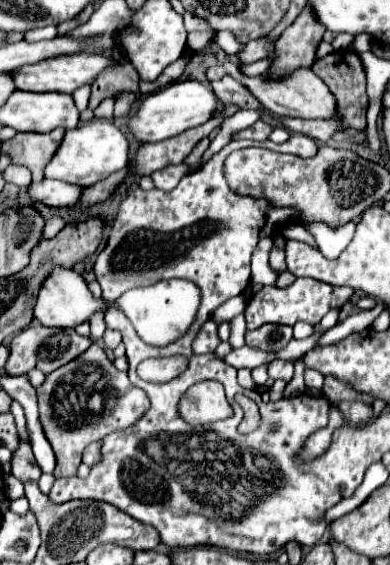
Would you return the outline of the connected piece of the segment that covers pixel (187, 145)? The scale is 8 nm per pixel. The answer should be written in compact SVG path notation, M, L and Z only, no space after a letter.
M221 116L211 118L205 126L185 130L173 140L161 140L155 144L143 144L139 148L139 154L135 156L135 172L137 174L153 174L155 170L161 170L169 164L181 164L187 154L197 146L201 138L207 138L219 124L223 122Z

